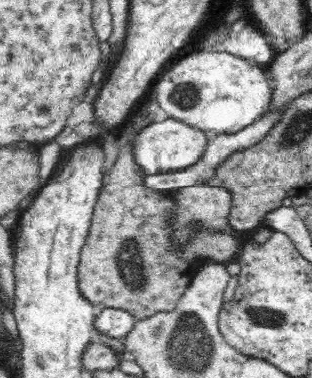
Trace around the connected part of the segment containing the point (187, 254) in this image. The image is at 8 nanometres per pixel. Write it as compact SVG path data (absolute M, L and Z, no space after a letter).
M133 140L129 141L99 194L80 252L77 276L79 292L87 302L126 310L136 322L157 312L175 310L198 268L207 262L232 262L239 242L229 232L202 232L195 226L195 236L183 248L172 246L170 214L177 205L168 193L143 186L145 174L135 164Z

